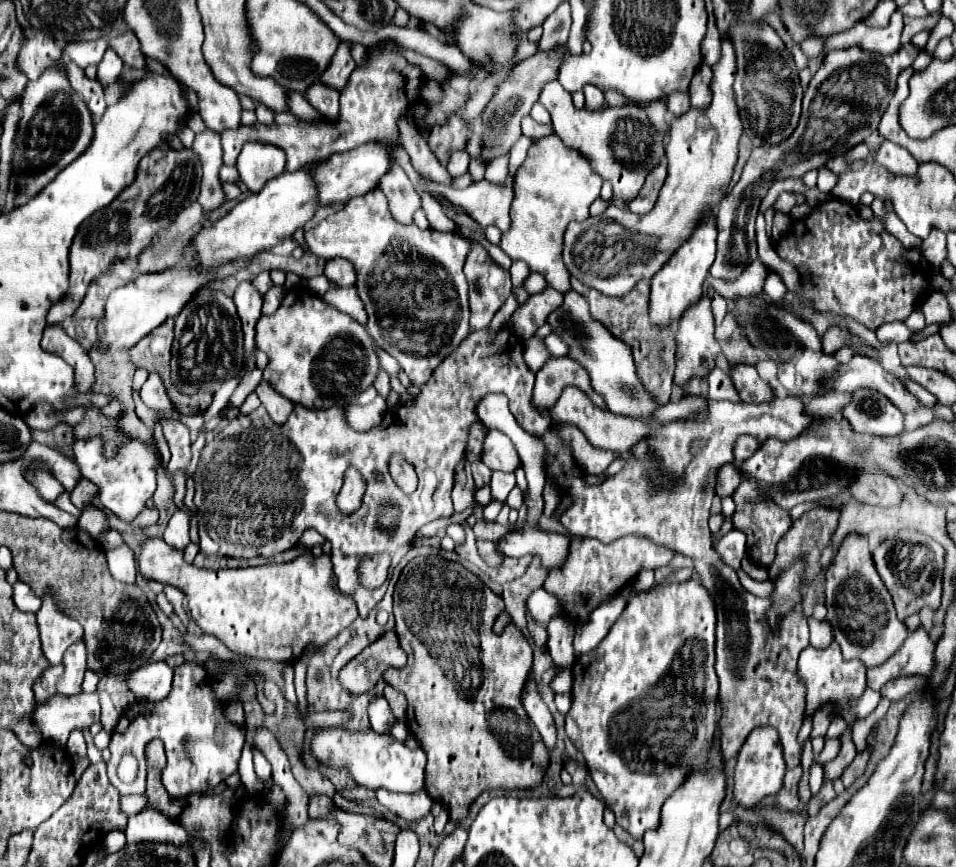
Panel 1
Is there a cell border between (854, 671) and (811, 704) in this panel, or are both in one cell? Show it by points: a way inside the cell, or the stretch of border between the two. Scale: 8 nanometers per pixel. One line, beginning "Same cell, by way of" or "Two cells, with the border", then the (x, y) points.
Same cell, by way of (827, 667), (815, 690)

